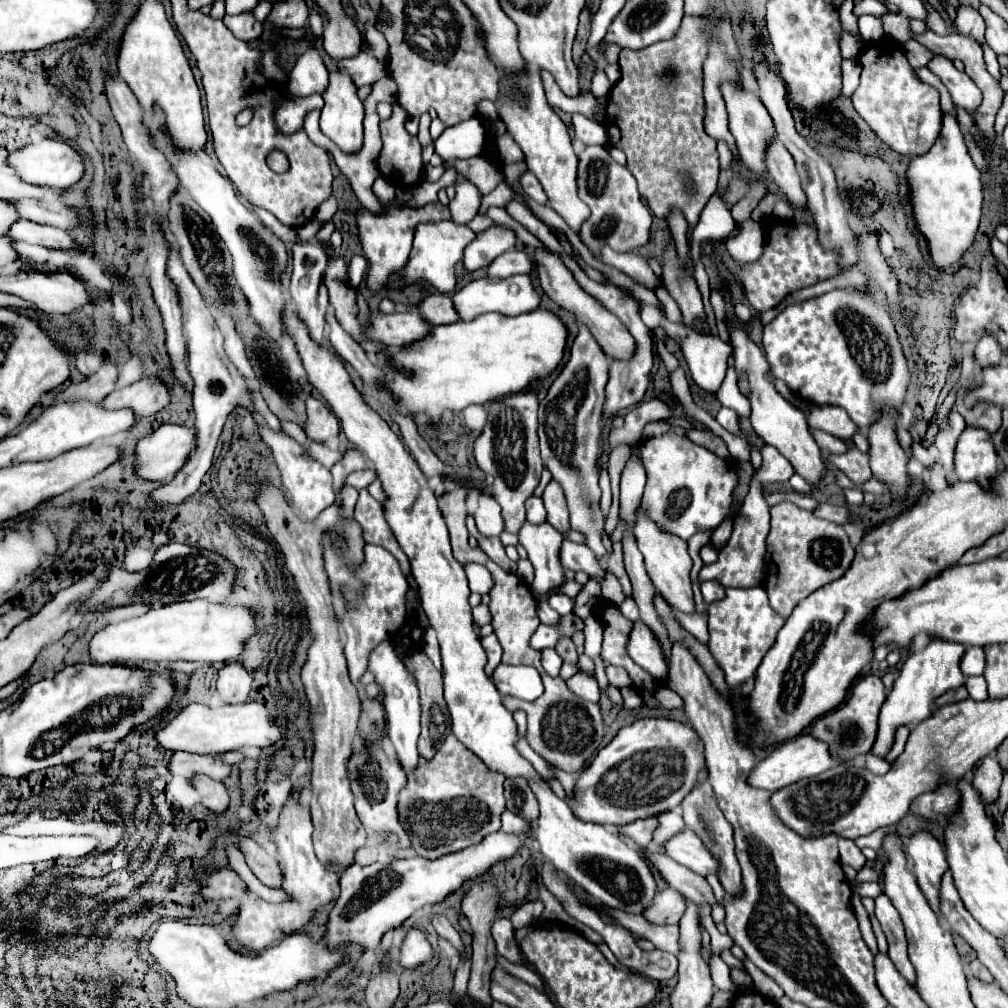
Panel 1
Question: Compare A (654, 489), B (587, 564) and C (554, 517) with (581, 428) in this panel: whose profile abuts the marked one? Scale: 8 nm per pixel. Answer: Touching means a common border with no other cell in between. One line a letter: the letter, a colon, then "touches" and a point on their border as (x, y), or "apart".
A: apart
B: touches (592, 551)
C: touches (565, 500)

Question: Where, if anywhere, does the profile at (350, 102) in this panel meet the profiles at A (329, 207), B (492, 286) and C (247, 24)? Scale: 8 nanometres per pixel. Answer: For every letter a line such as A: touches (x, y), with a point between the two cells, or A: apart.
A: apart
B: apart
C: apart

